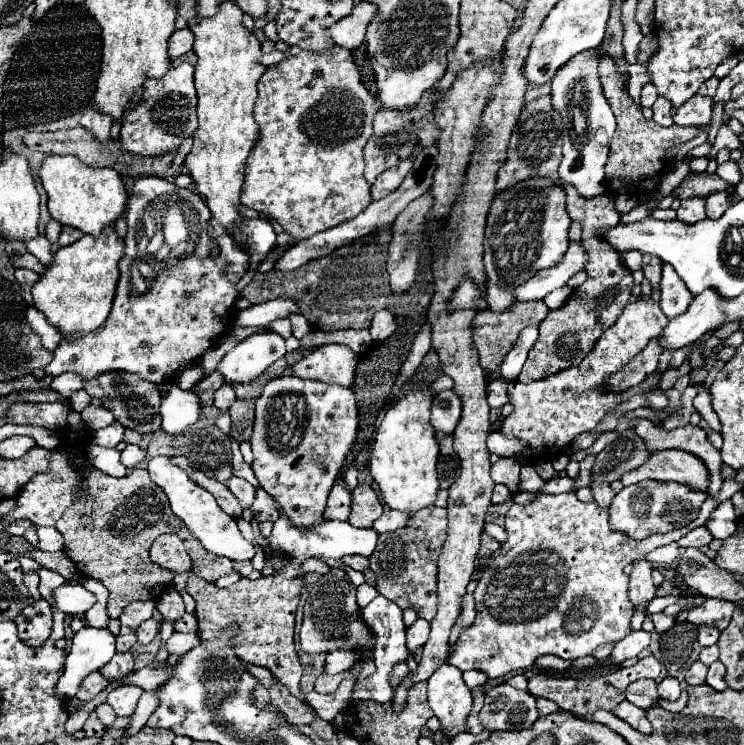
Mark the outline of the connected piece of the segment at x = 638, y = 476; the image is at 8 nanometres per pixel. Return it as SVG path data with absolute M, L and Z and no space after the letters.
M656 451L654 457L650 457L650 461L642 465L642 469L638 467L626 473L626 477L622 477L620 481L624 485L634 485L646 479L676 481L690 485L690 489L702 489L704 493L708 493L710 485L710 473L704 461L686 451Z

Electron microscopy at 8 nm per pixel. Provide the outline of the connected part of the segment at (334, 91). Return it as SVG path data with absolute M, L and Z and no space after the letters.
M338 45L322 53L302 51L298 55L288 55L278 65L268 67L258 81L254 121L260 127L260 141L246 163L242 205L270 215L282 225L284 233L296 241L354 219L372 203L370 185L362 175L362 149L372 135L372 119L376 111L378 103L360 81L352 53Z

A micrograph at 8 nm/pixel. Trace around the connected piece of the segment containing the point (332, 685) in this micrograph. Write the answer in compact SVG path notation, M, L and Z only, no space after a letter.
M326 671L318 673L318 677L314 681L314 691L318 691L318 693L334 693L338 689L338 685L340 685L340 679L344 679L346 673L348 671L342 671L342 673L336 673L336 675L330 675Z

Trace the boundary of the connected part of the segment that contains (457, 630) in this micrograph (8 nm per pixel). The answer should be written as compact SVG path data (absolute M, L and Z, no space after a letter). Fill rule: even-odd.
M466 594L465 596L467 597L463 597L462 613L460 613L460 617L458 617L458 621L454 623L454 629L452 629L452 633L450 633L450 645L456 643L456 639L458 639L458 635L462 633L464 627L472 625L474 615L476 615L476 609L474 609L474 597L470 597L473 596L473 594Z

